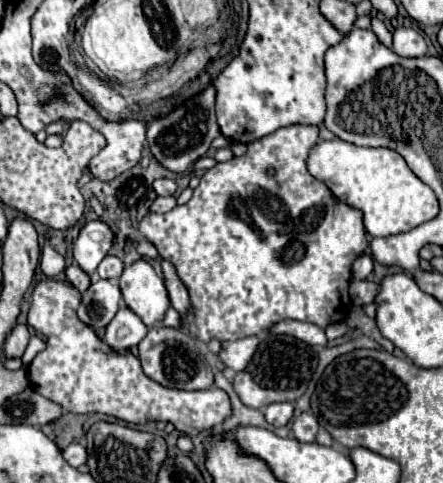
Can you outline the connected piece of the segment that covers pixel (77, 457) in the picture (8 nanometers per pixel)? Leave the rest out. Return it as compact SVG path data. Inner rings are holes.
M73 443L69 445L67 449L63 449L63 457L65 461L71 465L71 467L81 467L85 465L85 459L87 459L87 449L79 443Z

